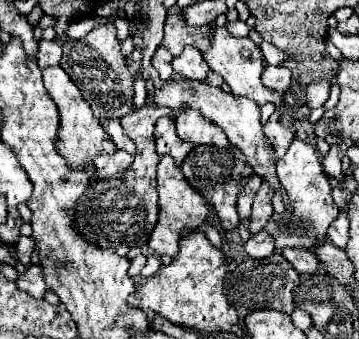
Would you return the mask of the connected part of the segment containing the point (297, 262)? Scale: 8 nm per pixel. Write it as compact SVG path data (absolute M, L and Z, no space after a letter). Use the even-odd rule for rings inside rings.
M295 247L295 249L285 249L283 251L283 257L293 265L293 269L301 275L313 275L319 267L319 259L307 251L307 249L301 249L301 247Z

